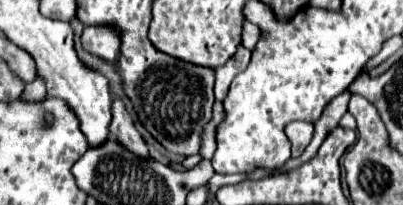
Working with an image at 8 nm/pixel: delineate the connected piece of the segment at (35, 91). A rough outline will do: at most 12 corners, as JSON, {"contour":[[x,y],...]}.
{"contour":[[40,78],[30,82],[22,94],[24,100],[44,100],[46,86]]}

